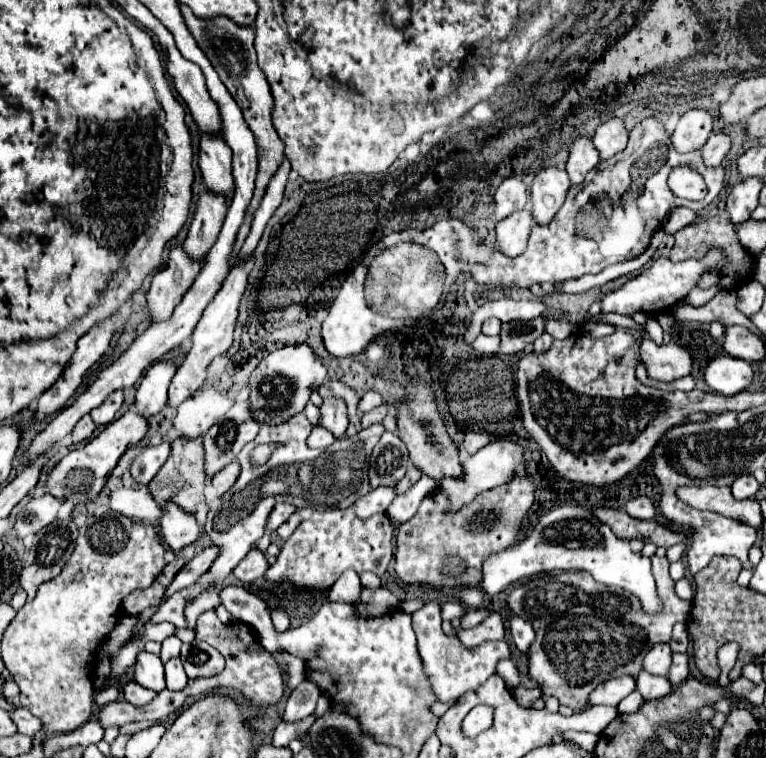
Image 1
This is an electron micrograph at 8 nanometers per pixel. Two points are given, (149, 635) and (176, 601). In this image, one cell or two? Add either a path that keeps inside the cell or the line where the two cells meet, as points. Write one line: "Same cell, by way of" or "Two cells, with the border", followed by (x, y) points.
Two cells, with the border (148, 621), (153, 624), (162, 624), (168, 622), (172, 625), (175, 625), (175, 628)

